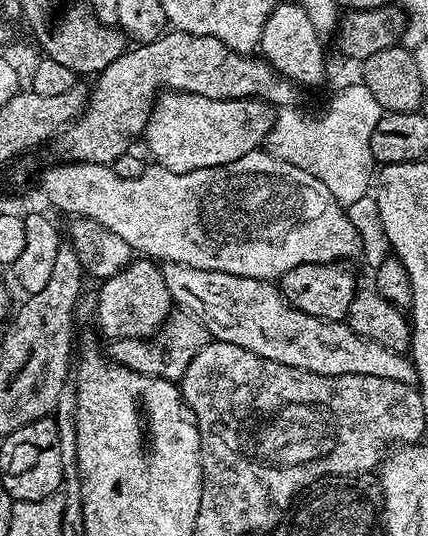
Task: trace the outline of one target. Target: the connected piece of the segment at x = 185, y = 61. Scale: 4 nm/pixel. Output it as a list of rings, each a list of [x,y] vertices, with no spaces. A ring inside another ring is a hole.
[[[174,30],[164,32],[160,40],[135,44],[99,73],[95,88],[93,84],[93,91],[88,95],[87,107],[62,137],[63,148],[71,152],[72,161],[80,164],[114,165],[117,158],[132,151],[131,143],[146,133],[151,106],[160,89],[192,92],[214,100],[258,98],[276,109],[294,105],[296,85],[266,60],[255,58],[229,50],[225,42],[212,36]]]

